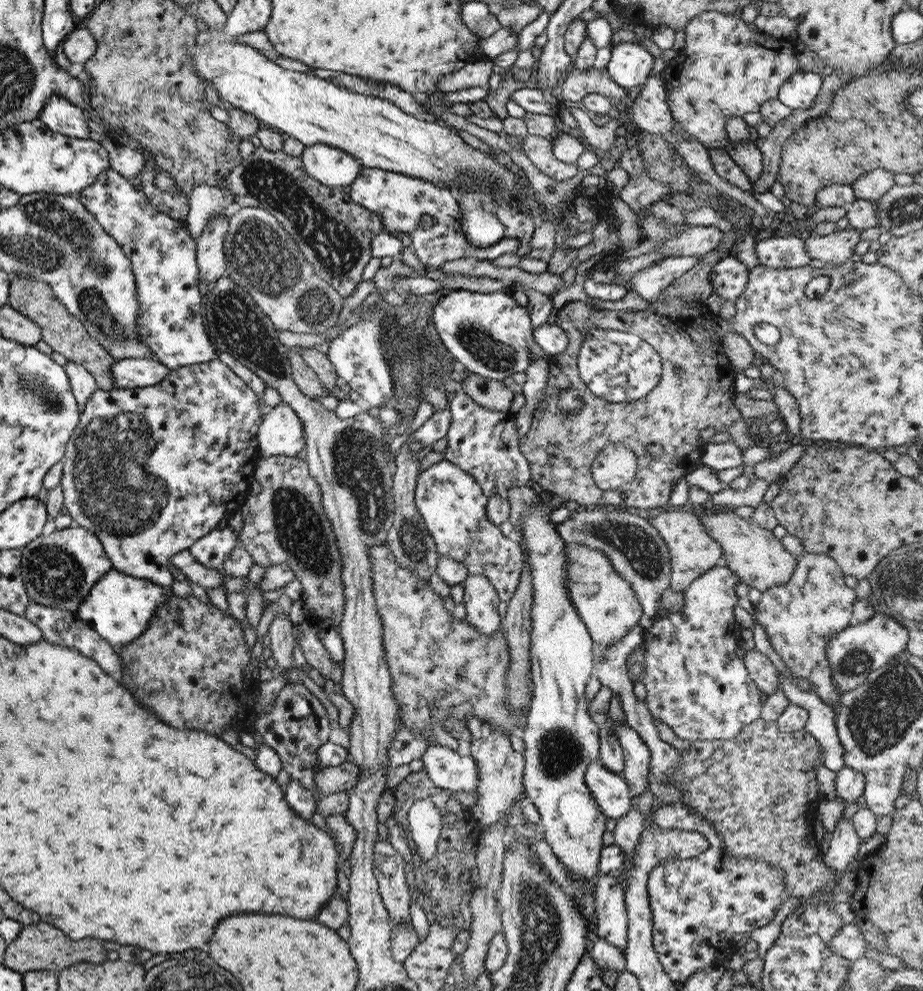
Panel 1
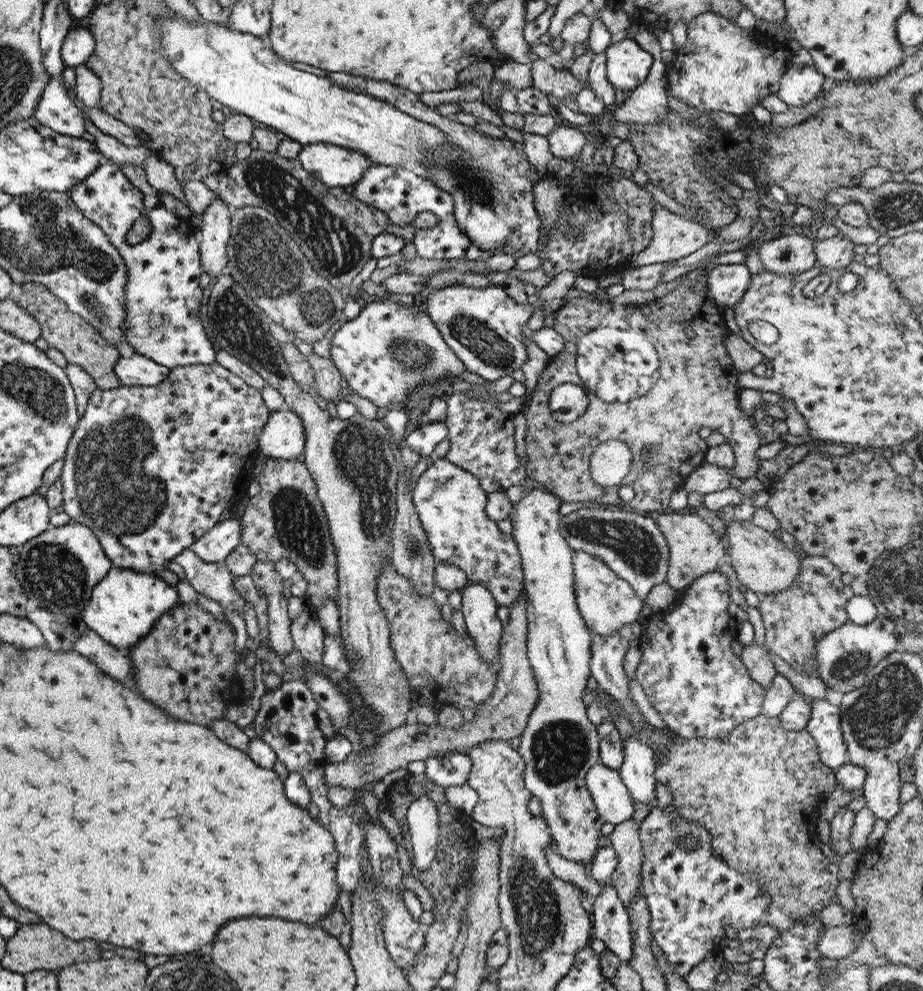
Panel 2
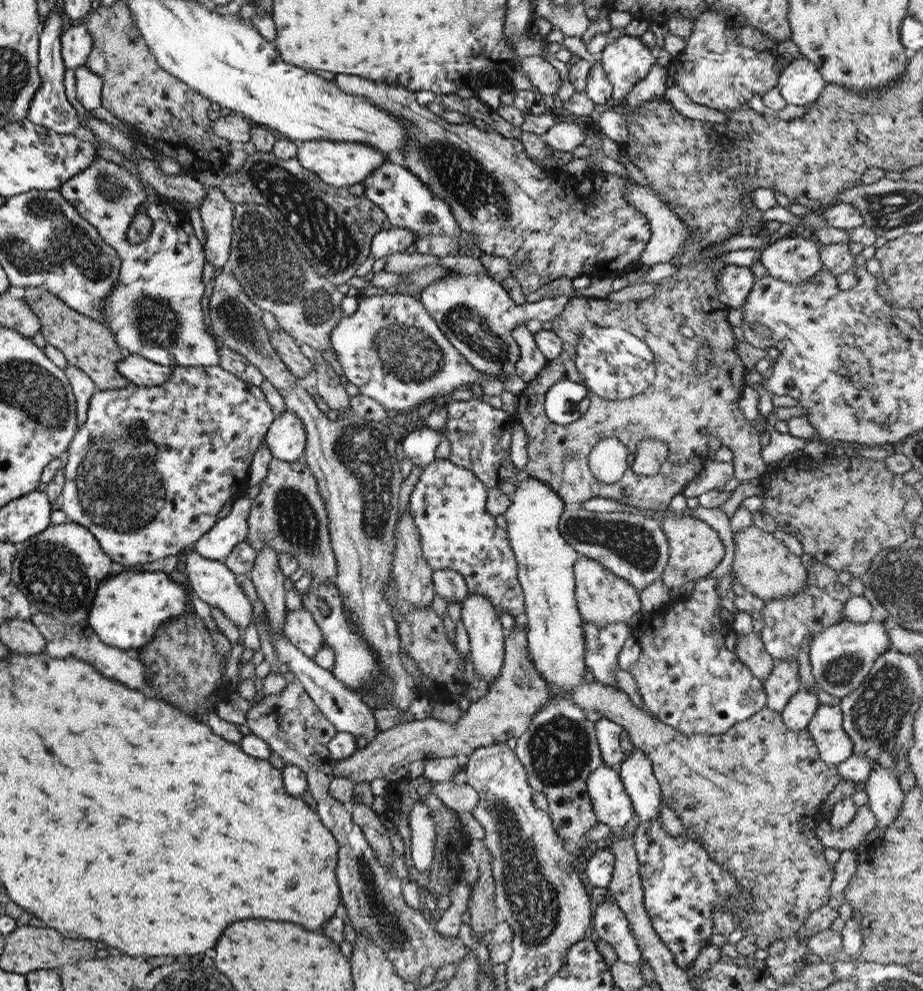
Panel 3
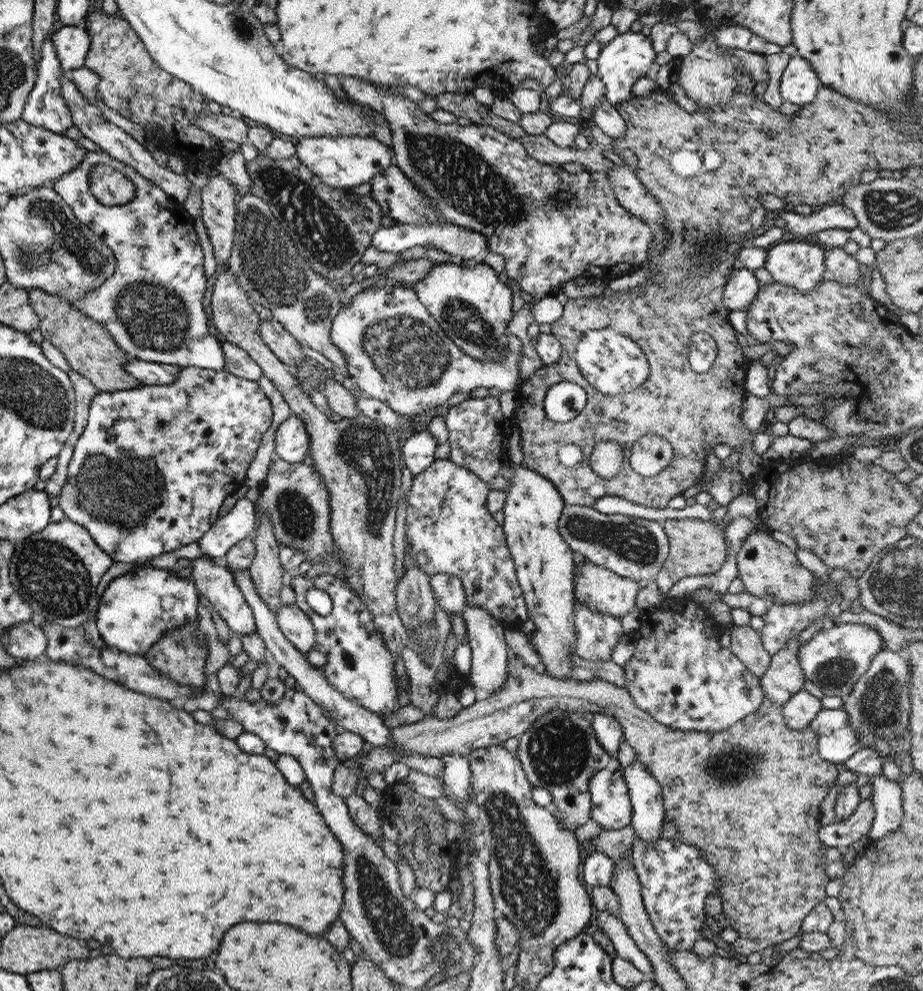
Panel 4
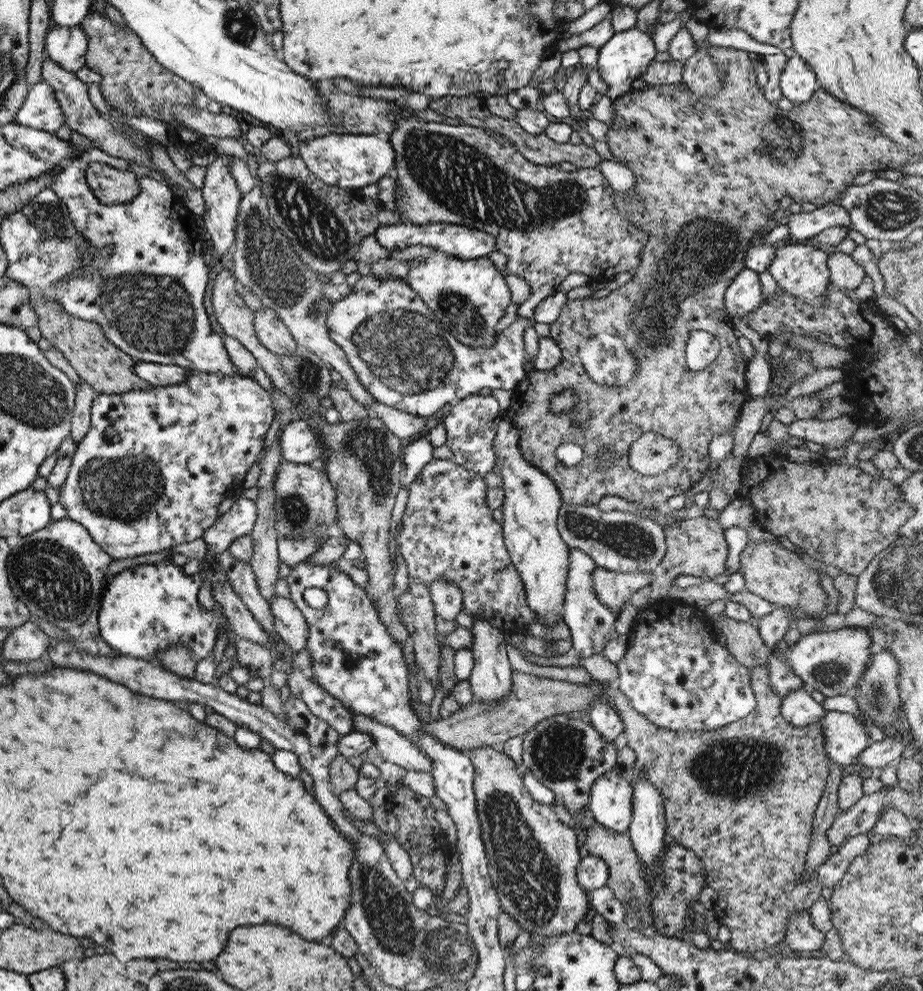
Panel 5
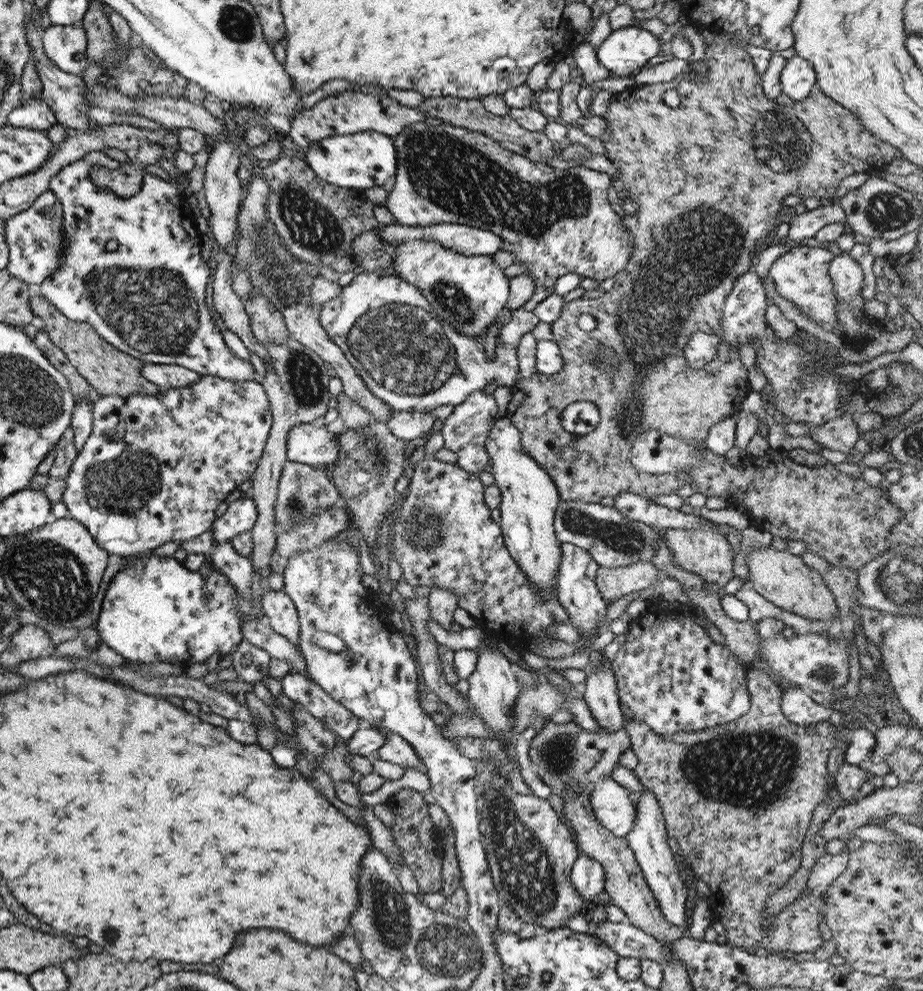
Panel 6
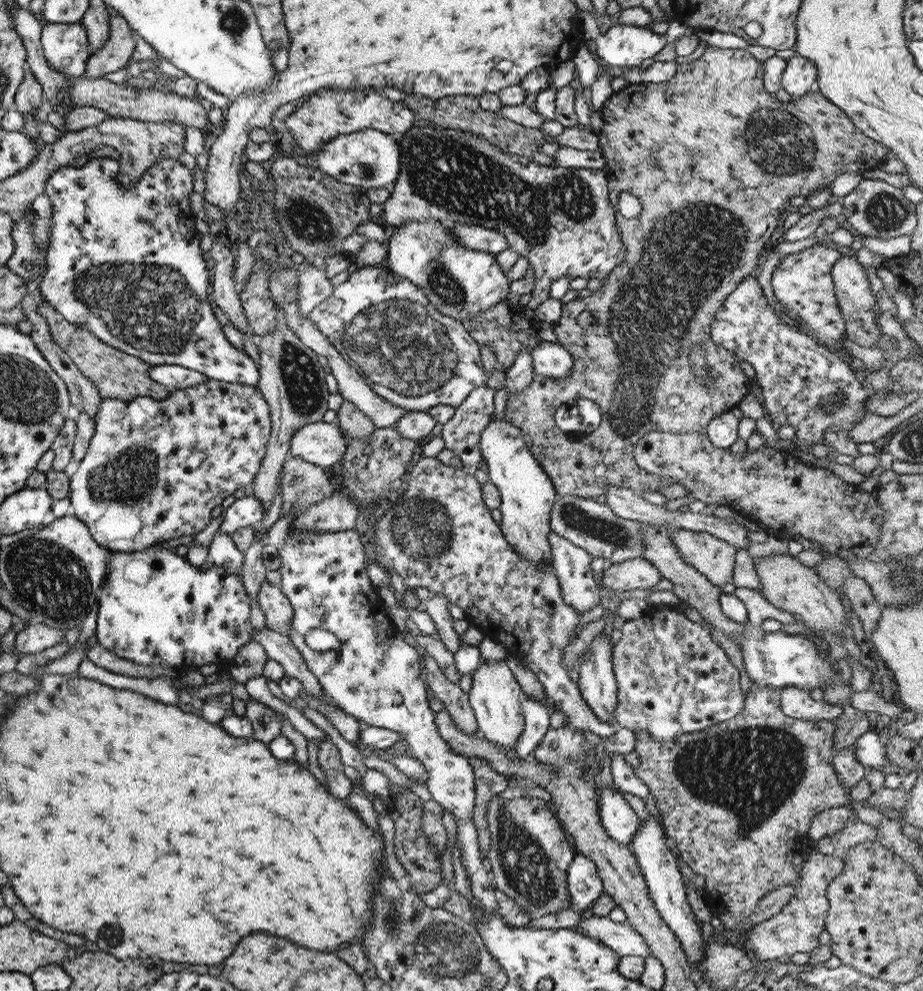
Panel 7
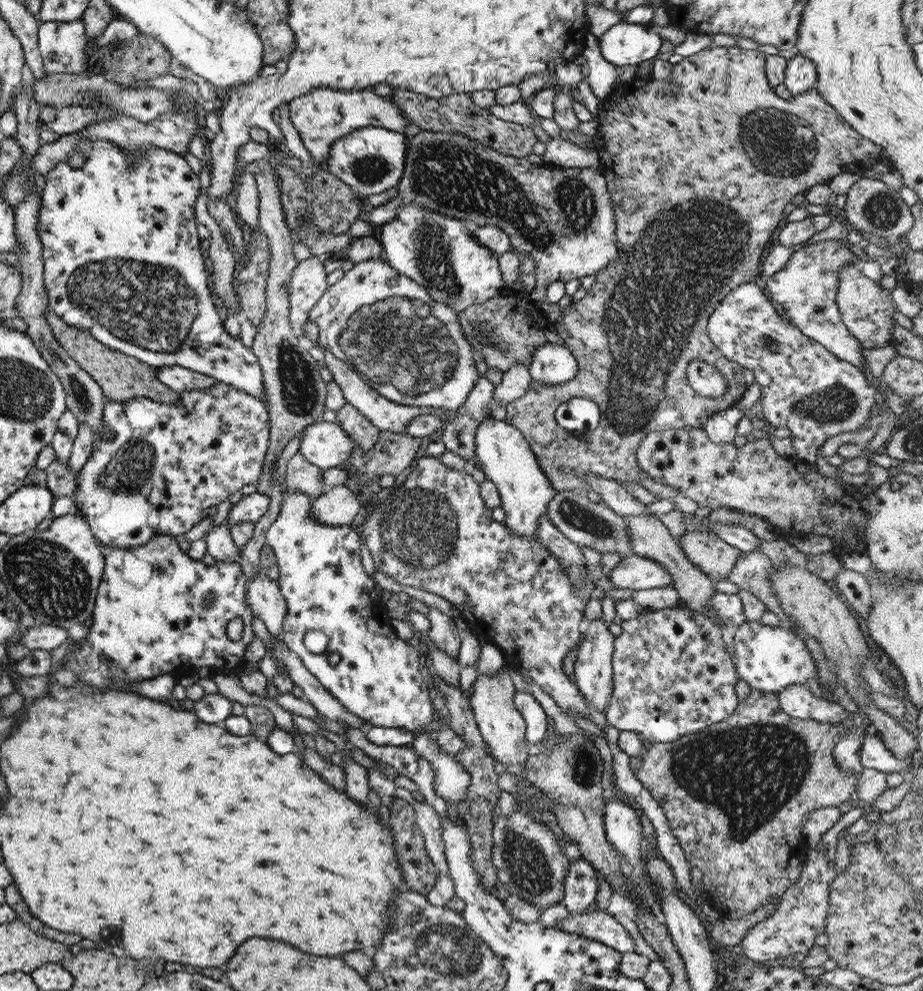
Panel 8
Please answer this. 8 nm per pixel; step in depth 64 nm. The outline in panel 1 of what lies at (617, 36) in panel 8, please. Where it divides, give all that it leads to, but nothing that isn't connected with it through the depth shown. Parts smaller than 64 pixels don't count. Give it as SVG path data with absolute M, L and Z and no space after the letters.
M622 42L612 46L605 70L611 81L621 88L641 86L653 68L653 57L641 45Z

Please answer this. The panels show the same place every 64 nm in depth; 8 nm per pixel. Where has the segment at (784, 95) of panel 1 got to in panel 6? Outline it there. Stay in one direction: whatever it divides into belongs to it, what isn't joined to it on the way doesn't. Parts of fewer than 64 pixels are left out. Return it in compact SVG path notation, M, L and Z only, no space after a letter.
M796 54L786 60L779 76L781 93L792 101L803 100L816 81L814 68Z

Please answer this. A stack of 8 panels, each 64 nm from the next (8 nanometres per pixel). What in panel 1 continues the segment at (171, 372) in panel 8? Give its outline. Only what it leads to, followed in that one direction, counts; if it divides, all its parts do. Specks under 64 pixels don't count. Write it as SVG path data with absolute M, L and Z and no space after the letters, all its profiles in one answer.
M124 358L110 367L112 388L141 388L162 381L170 371L159 361L151 358Z

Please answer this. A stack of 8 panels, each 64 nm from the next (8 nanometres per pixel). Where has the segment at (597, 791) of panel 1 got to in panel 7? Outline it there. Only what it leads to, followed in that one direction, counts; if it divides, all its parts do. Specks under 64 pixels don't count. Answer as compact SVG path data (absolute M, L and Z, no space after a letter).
M600 785L597 789L596 802L601 826L610 839L629 847L631 837L641 822L623 799L619 789Z

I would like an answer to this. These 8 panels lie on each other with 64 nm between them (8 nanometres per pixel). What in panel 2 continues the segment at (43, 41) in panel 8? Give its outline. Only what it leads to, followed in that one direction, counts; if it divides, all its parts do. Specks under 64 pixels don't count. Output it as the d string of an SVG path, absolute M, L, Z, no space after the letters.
M75 24L67 31L60 46L60 57L66 66L83 65L94 49L94 38L83 24Z

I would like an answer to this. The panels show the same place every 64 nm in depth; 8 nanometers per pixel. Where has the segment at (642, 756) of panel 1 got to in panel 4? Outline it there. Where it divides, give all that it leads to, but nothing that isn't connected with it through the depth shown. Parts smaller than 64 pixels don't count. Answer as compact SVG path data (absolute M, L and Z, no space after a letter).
M637 759L621 771L632 809L629 826L634 830L635 837L643 841L646 845L652 845L656 841L656 838L660 836L661 825L665 822L660 786L652 777L652 774L649 774L646 766L641 764Z

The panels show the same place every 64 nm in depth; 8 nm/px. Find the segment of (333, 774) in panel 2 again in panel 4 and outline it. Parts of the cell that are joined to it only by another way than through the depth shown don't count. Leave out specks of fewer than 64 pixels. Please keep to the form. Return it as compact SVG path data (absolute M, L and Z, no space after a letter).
M510 650L506 668L507 678L505 678L505 682L503 682L501 690L491 693L491 696L487 696L485 700L479 700L479 702L475 701L471 704L471 706L462 708L457 715L451 717L450 719L438 719L435 716L428 715L420 721L401 725L400 727L393 727L391 728L391 743L393 743L391 748L389 748L389 746L385 746L385 748L374 747L369 750L368 754L359 752L355 757L341 763L344 763L344 766L347 766L351 770L355 771L358 778L366 778L370 772L377 771L379 774L383 774L386 766L391 766L393 763L397 763L398 760L396 759L396 756L398 756L398 754L396 752L410 752L410 754L422 754L423 756L429 757L437 757L442 754L458 754L466 756L472 750L487 746L501 745L506 740L509 740L509 738L519 738L521 735L526 734L526 731L533 721L536 721L541 715L547 714L547 712L553 712L553 710L567 710L567 712L575 712L579 714L603 713L611 717L611 719L615 719L621 725L622 736L625 739L624 742L627 743L633 751L635 751L636 759L646 766L649 774L652 774L652 777L658 782L662 796L662 807L664 809L665 821L673 821L674 825L677 826L677 835L675 838L682 843L694 847L696 846L696 849L699 850L701 856L703 856L703 858L709 863L709 866L714 868L714 871L718 876L718 881L720 882L720 888L718 888L717 892L719 892L723 913L727 916L731 929L735 930L738 934L737 939L735 939L735 941L731 944L732 953L738 953L743 958L746 958L751 952L759 952L763 950L763 948L769 949L774 944L777 945L778 943L783 942L783 940L791 939L794 934L800 930L799 927L801 926L801 921L805 918L805 916L807 916L807 914L809 914L809 912L811 912L811 909L822 905L824 898L827 896L824 892L824 888L828 882L828 876L825 874L826 864L822 861L820 840L818 839L816 833L816 830L818 829L817 817L819 813L819 803L823 800L823 798L825 798L825 795L829 792L829 788L831 788L832 784L834 784L837 780L839 769L836 765L823 760L818 755L817 737L815 737L815 732L813 732L808 726L799 730L789 728L784 723L779 705L773 705L769 699L765 697L765 693L763 693L763 701L761 701L761 705L759 705L759 708L757 708L755 712L745 716L745 718L735 722L735 724L732 724L731 726L728 726L726 729L711 733L678 731L662 725L660 722L651 718L649 714L645 714L643 710L639 710L639 708L633 704L633 700L631 700L629 693L625 692L623 688L608 684L607 682L603 682L603 680L593 678L588 682L579 682L572 681L571 679L555 679L547 674L539 675L536 674L531 667L525 665L519 656L513 655Z

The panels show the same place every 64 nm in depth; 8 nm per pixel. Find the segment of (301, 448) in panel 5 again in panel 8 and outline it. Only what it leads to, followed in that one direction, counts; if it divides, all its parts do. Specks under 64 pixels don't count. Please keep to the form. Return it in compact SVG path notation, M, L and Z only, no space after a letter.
M317 420L302 430L298 453L325 471L345 462L353 452L353 446L337 422Z

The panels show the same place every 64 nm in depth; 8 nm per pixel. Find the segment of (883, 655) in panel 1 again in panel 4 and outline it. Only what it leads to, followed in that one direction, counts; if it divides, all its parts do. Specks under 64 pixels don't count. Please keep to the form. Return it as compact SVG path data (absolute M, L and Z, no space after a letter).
M839 623L838 625L833 625L829 629L818 630L809 641L806 641L799 647L796 659L798 660L800 666L799 670L801 670L804 679L809 680L813 685L817 686L824 696L844 698L853 691L857 680L867 671L871 659L882 648L882 642L883 639L879 632L871 628L871 626L857 623Z

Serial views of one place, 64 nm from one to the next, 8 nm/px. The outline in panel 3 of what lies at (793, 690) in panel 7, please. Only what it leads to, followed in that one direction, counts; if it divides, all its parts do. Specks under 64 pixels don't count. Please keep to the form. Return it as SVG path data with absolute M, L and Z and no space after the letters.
M800 690L789 698L787 705L780 712L781 720L791 731L803 730L813 718L819 705L813 692Z

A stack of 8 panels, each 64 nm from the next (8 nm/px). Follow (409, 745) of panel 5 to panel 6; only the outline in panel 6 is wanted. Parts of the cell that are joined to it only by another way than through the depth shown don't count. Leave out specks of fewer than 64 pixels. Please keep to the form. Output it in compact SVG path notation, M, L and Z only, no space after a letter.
M387 729L383 730L387 740L381 748L376 750L379 759L402 767L406 766L407 769L420 768L420 766L424 768L424 764L419 760L413 748L403 738Z

